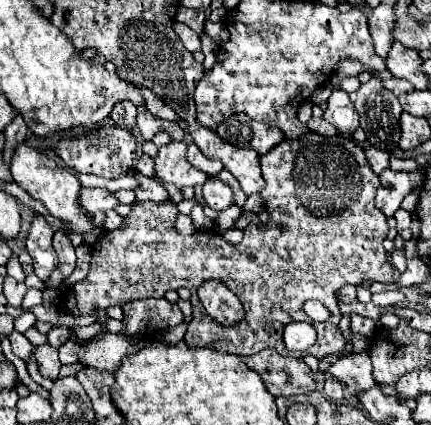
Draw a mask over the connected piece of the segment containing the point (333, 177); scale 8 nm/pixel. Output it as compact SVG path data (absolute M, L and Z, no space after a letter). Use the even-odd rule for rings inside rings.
M308 131L300 141L282 141L276 145L268 155L260 157L262 175L264 175L264 189L260 191L265 201L270 221L264 225L250 225L244 229L244 239L240 245L230 245L222 239L220 233L212 231L198 231L194 235L180 235L174 227L178 209L174 201L134 201L132 211L124 217L124 223L116 231L104 231L92 247L92 263L86 279L76 283L72 289L76 291L78 311L80 315L90 315L90 311L98 311L106 315L106 309L112 305L124 305L134 299L146 297L162 297L166 291L188 287L192 293L194 305L194 319L188 325L184 335L184 343L188 347L210 347L222 353L236 353L240 357L254 355L266 347L278 349L278 353L286 353L288 357L304 357L306 351L288 351L284 347L284 327L292 321L306 321L312 323L318 339L314 343L314 357L322 359L328 353L338 353L346 341L338 329L338 321L342 317L338 309L338 291L342 285L360 285L364 279L392 283L394 281L394 267L382 241L388 235L388 221L384 213L374 205L374 193L378 187L378 175L366 165L366 157L362 147L354 143L346 135L336 137L322 137L318 133ZM206 279L222 281L244 305L244 319L230 329L226 325L206 317L204 309L196 309L196 289ZM308 299L318 299L330 311L330 317L324 323L312 321L304 313L304 303Z

